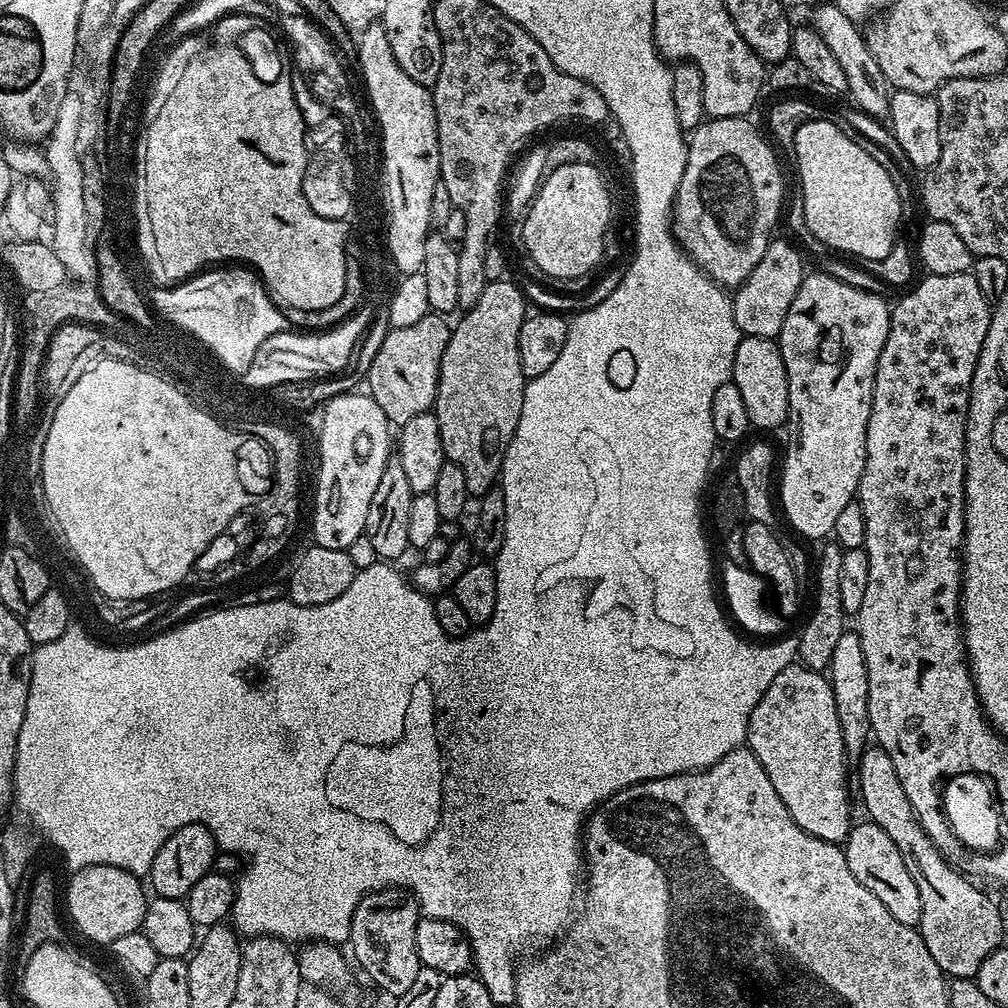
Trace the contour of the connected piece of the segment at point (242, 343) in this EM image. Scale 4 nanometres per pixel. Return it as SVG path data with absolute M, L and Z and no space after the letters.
M216 266L201 271L187 277L184 283L180 283L180 292L172 290L172 294L167 298L166 316L176 316L179 329L188 324L186 332L196 328L196 334L214 347L214 353L229 373L243 374L250 362L254 362L258 346L262 346L266 338L289 327L283 311L269 296L260 277L244 266Z

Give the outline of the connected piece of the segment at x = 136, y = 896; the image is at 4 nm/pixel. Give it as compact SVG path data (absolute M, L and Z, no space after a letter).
M99 864L98 866L86 866L85 868L77 868L75 869L75 871L71 873L71 875L72 875L72 881L70 881L68 884L68 912L70 915L72 915L72 920L74 923L76 923L77 930L80 931L81 934L84 935L86 939L93 940L93 942L96 944L104 944L104 946L111 946L112 943L114 942L114 938L122 938L122 934L134 934L135 932L141 931L141 929L143 929L144 919L146 918L146 910L148 909L148 902L150 896L149 893L146 891L146 888L145 888L146 893L144 893L144 888L142 885L140 885L143 884L141 877L135 876L134 874L130 874L129 872L127 872L126 870L122 870L118 866L102 866L101 864Z

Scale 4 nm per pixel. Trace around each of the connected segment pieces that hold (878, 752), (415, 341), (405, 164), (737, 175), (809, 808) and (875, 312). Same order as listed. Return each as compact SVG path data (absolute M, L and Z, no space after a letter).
M879 746L865 748L854 764L854 780L860 783L860 800L871 823L882 826L887 836L906 862L906 871L918 886L918 898L922 898L922 918L918 931L930 950L930 958L938 962L948 978L975 977L978 966L990 956L1004 940L1004 920L1000 908L983 892L979 883L956 871L944 860L934 842L924 832L919 817L899 782L894 762L887 750Z
M429 314L418 318L410 326L389 327L380 340L372 361L368 364L367 395L382 406L389 425L399 426L418 418L418 414L433 411L436 391L440 381L442 354L446 354L446 342L450 342L452 328L445 317Z
M370 23L359 33L355 59L360 60L364 88L372 103L371 111L378 114L380 127L387 132L394 262L402 274L418 272L424 266L422 258L426 255L426 238L430 235L430 200L434 186L440 183L438 130L432 94L425 85L414 82L402 66L398 66L398 58L394 58L394 50L390 50L390 38L386 38L383 23Z
M742 116L708 118L705 119L703 124L696 127L687 141L688 161L686 162L686 170L682 174L682 182L676 191L676 202L672 205L672 235L675 236L676 243L684 249L684 253L687 254L689 260L695 262L713 282L719 284L725 290L739 288L741 282L750 278L750 270L754 270L754 266L758 266L762 254L766 254L766 246L774 238L775 232L772 231L775 230L776 219L780 216L780 203L784 200L784 180L780 177L780 164L776 161L775 154L772 153L773 145L767 139L764 141L760 137L759 130L750 121L751 119Z
M799 662L786 666L754 706L746 744L762 762L778 798L790 810L790 818L806 834L831 844L848 839L848 829L854 823L848 805L850 764L842 742L842 726L838 726L838 710L834 710L834 694L824 672L805 668Z
M812 271L805 275L802 286L798 286L798 294L790 302L790 314L782 322L778 343L790 390L788 419L792 437L788 440L784 473L778 476L778 504L784 507L784 516L792 523L793 530L812 540L831 533L834 522L838 522L838 513L853 503L860 491L876 367L891 325L890 304L878 293L855 288L836 276Z

